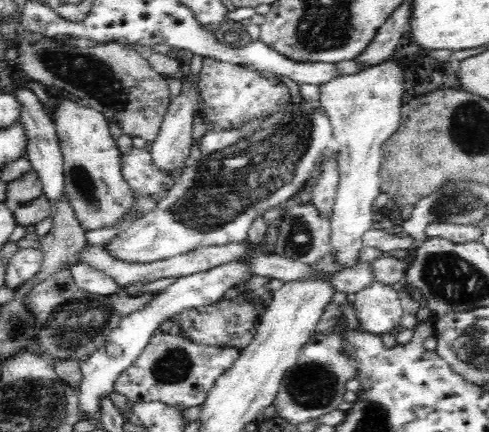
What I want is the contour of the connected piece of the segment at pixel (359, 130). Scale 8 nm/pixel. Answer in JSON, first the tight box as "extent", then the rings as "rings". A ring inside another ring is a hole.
{"extent":[320,58,405,270],"rings":[[[389,58],[381,64],[358,73],[341,75],[320,86],[320,106],[327,112],[334,138],[339,142],[338,169],[340,179],[330,216],[330,245],[340,270],[360,264],[359,250],[364,247],[362,236],[377,214],[371,209],[373,200],[381,194],[379,168],[383,144],[395,134],[400,125],[404,105],[405,71],[397,59]]]}

